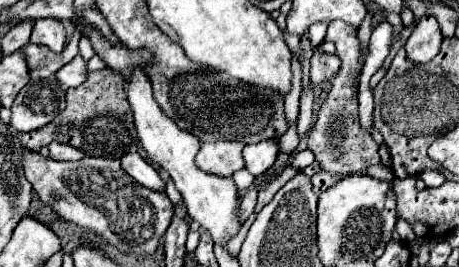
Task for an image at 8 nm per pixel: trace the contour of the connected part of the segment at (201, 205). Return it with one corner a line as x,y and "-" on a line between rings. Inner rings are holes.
136,69
130,75
130,83
128,83
126,93
128,93
128,101
132,105
136,131
138,131
140,143
142,143
148,159
154,165
158,165
170,173
176,189
180,191
180,195
184,199
188,215
194,221
198,221
200,227
204,227
212,235
214,245
222,245
226,249
228,241
234,239
244,225
240,219
238,191
236,191
232,177
226,179
226,177
216,177
216,175
208,175
208,173
198,171
198,167
194,165
194,157
200,149
200,141
190,131
180,129
174,121
170,121
170,117
166,117
162,113
162,109
158,107
158,103
152,97
152,83
142,71

